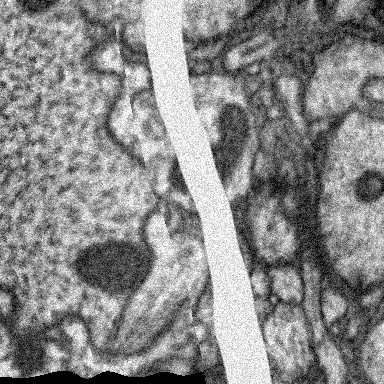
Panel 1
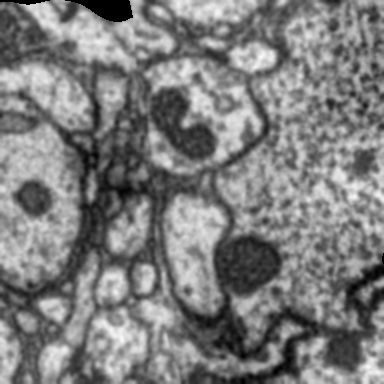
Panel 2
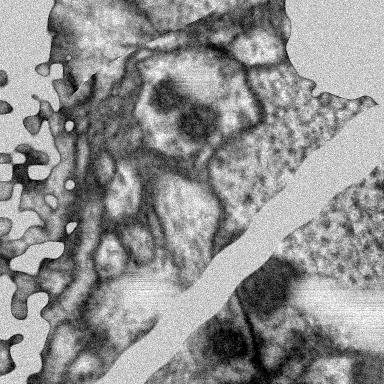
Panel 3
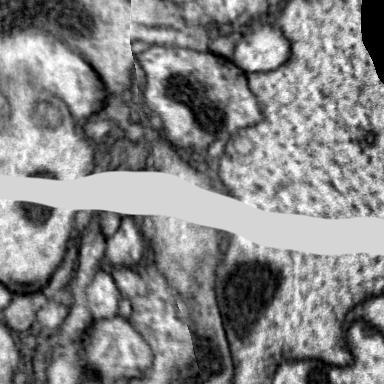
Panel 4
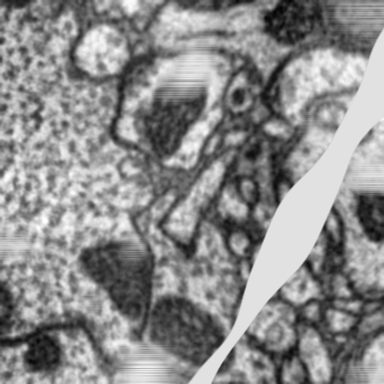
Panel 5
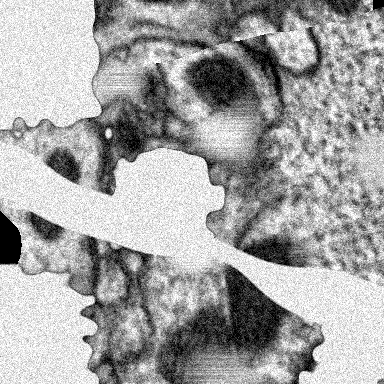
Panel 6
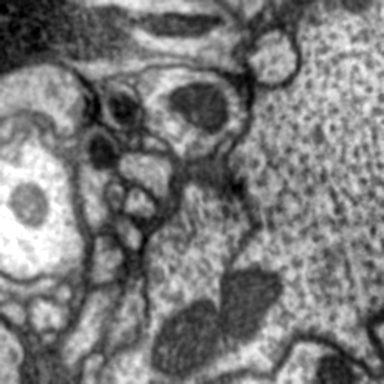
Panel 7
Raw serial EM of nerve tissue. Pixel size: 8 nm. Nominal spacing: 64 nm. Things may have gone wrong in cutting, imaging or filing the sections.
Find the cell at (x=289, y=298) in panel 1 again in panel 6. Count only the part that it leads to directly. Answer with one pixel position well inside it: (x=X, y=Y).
(x=111, y=283)

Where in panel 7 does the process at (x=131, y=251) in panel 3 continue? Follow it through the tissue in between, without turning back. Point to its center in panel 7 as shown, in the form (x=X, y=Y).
(x=131, y=237)

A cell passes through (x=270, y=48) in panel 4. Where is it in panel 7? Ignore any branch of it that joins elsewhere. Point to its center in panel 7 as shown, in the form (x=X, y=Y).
(x=274, y=62)

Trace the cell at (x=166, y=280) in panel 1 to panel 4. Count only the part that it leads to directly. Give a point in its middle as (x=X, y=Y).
(x=181, y=242)

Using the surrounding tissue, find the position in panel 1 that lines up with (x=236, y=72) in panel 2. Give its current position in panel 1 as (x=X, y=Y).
(x=142, y=93)

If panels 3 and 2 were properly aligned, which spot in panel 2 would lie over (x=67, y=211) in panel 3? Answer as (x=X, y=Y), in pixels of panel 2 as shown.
(x=70, y=239)

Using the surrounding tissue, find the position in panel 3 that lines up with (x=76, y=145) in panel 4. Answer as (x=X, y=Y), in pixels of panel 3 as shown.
(x=59, y=133)

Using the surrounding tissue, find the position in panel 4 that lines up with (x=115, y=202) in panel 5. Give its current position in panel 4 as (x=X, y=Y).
(x=258, y=180)

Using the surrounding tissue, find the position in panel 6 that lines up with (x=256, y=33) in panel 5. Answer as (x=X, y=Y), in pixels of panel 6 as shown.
(x=107, y=24)

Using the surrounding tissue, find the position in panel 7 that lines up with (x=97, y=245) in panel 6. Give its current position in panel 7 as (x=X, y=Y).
(x=88, y=223)

